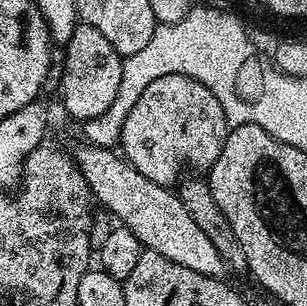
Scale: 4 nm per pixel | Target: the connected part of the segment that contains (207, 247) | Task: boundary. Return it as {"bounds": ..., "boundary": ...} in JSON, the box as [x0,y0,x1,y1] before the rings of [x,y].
{"bounds":[76,144,228,278],"boundary":[[[82,144],[76,153],[76,161],[93,201],[97,205],[99,202],[107,215],[118,217],[117,221],[127,226],[145,249],[160,252],[160,256],[176,264],[184,264],[184,268],[192,268],[192,272],[213,278],[227,277],[228,271],[224,260],[220,260],[220,252],[216,252],[212,240],[208,240],[204,231],[192,221],[188,208],[184,208],[171,187],[152,184],[152,180],[148,180],[148,176],[140,176],[140,172],[136,172],[121,153],[105,146]]]}

